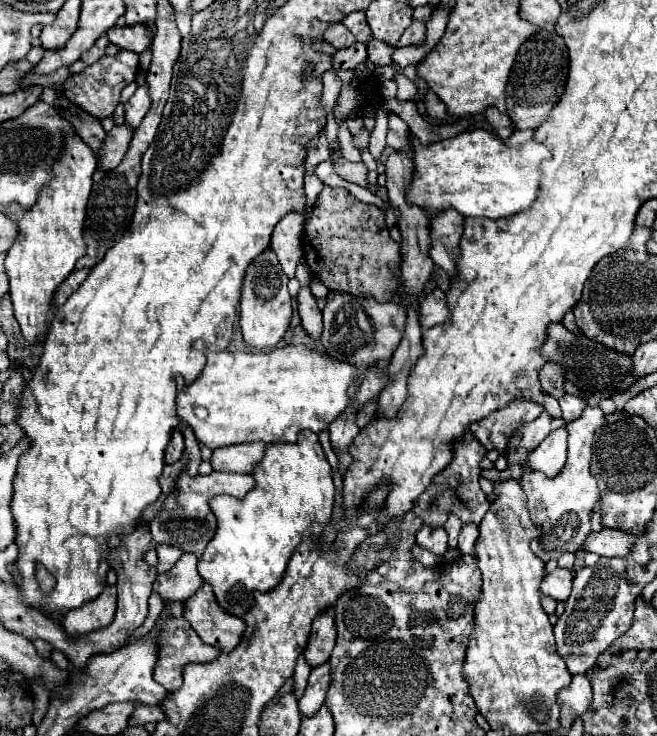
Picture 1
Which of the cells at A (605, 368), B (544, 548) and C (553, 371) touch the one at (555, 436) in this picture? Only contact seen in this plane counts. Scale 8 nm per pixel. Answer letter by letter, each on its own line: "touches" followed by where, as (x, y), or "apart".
A: apart
B: touches (564, 463)
C: apart

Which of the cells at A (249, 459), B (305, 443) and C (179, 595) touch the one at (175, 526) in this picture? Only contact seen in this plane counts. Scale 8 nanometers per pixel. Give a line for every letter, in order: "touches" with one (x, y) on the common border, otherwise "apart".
A: touches (232, 472)
B: touches (215, 515)
C: touches (192, 553)

